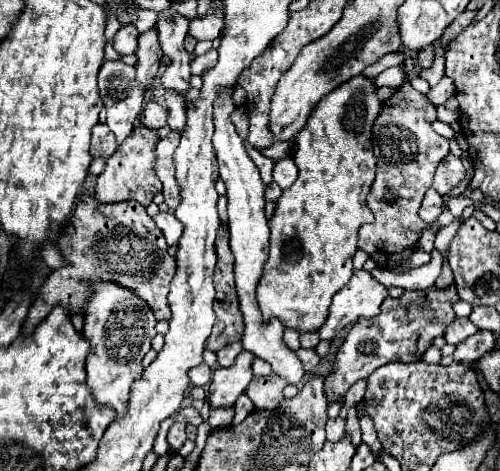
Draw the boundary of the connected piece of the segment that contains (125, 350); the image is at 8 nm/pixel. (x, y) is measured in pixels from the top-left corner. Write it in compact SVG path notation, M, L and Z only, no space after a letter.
M97 285L97 293L85 311L83 335L91 343L91 353L87 357L87 387L101 407L111 407L115 419L121 419L127 409L129 393L133 381L143 375L143 357L151 349L151 339L155 337L155 317L153 311L133 297L127 289L119 285Z

